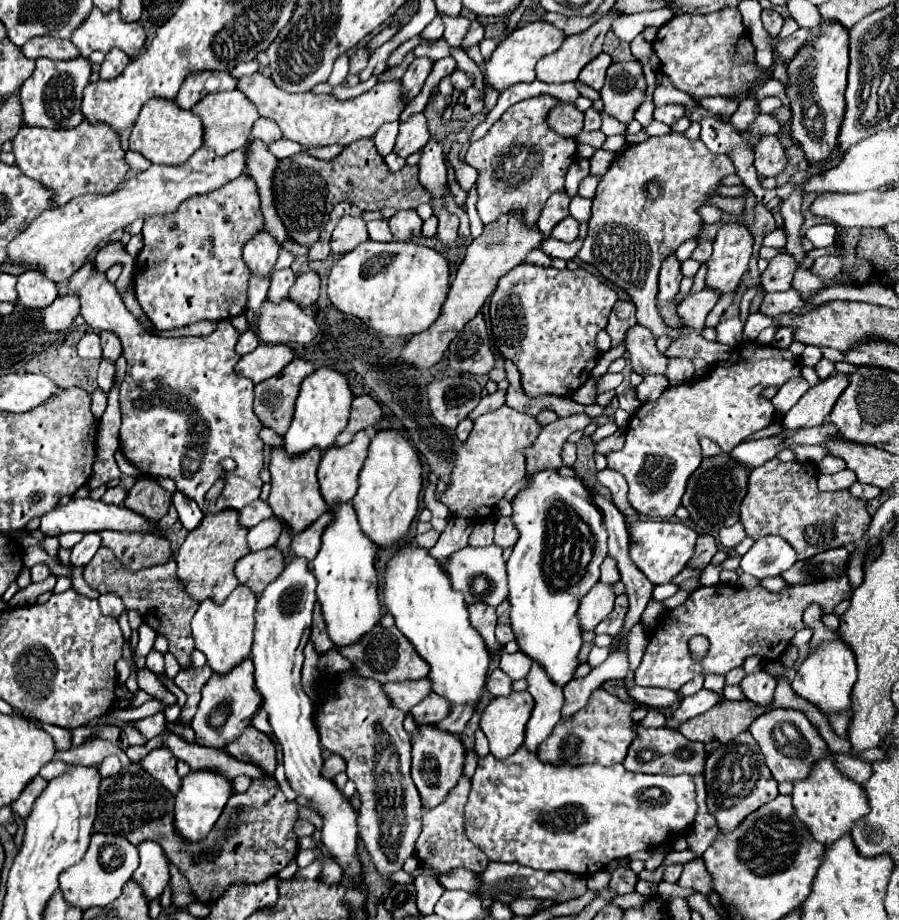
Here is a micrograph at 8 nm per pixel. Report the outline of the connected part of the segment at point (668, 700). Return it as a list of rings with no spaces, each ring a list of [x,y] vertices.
[[[632,687],[628,691],[638,703],[644,705],[652,705],[658,709],[668,709],[670,705],[674,705],[676,701],[680,701],[680,691],[672,691],[672,689],[660,689],[660,687]]]

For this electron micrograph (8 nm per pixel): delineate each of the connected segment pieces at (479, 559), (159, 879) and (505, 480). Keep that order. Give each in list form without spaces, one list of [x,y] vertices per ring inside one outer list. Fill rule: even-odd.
[[[488,545],[488,547],[464,547],[456,553],[452,553],[448,557],[446,563],[446,571],[450,575],[452,587],[460,593],[464,593],[466,603],[476,603],[476,601],[484,601],[492,607],[498,607],[506,597],[508,597],[508,581],[506,581],[506,561],[502,559],[502,549],[496,545]],[[474,581],[484,581],[480,585],[476,585]]]
[[[156,841],[140,843],[138,853],[140,853],[140,865],[136,869],[136,875],[132,875],[132,877],[144,889],[146,899],[152,901],[162,895],[162,891],[170,879],[170,863],[168,863],[164,849]]]
[[[508,405],[486,413],[474,421],[474,429],[470,437],[456,453],[456,467],[452,471],[452,483],[448,485],[446,493],[438,497],[452,515],[458,517],[490,517],[494,507],[504,497],[504,493],[526,475],[524,465],[524,447],[534,443],[536,435],[540,433],[540,423],[532,415],[524,415]]]

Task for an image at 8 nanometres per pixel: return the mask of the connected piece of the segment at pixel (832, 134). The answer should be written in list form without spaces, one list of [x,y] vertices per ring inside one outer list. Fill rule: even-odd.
[[[834,19],[820,23],[820,35],[806,47],[802,47],[792,61],[788,61],[788,87],[792,119],[790,135],[802,145],[810,163],[824,163],[832,151],[836,151],[836,131],[840,131],[840,119],[844,117],[844,87],[848,71],[848,39],[850,31]]]

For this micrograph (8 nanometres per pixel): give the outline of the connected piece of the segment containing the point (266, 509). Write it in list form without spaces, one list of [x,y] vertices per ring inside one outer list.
[[[256,499],[254,503],[250,503],[248,507],[244,507],[244,509],[240,511],[240,523],[250,529],[250,527],[258,525],[260,521],[264,521],[264,519],[268,519],[268,517],[272,517],[272,515],[274,515],[274,513],[272,513],[270,505],[268,505],[266,501],[262,501],[262,499]]]

